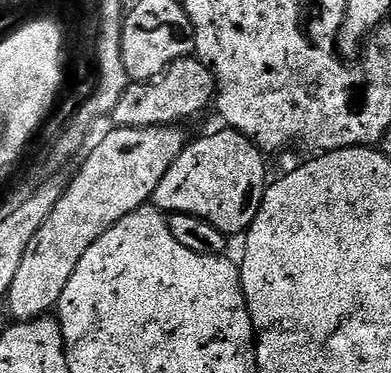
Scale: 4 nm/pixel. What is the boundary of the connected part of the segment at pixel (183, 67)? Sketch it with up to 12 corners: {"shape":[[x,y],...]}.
{"shape":[[199,57],[129,83],[111,124],[179,126],[213,104]]}

